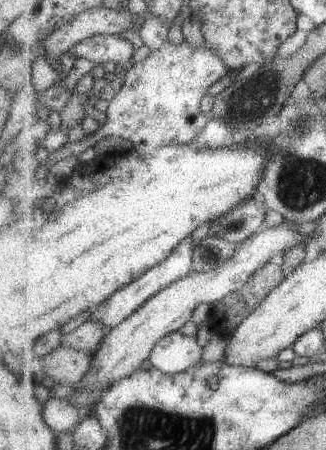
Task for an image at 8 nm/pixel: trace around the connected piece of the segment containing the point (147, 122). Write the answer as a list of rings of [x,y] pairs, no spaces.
[[[182,41],[180,44],[166,42],[160,50],[152,49],[150,56],[142,62],[132,64],[131,69],[123,74],[124,82],[110,101],[106,111],[106,120],[100,130],[90,135],[87,142],[95,147],[104,138],[117,136],[135,144],[135,150],[140,153],[152,153],[154,149],[166,145],[187,145],[198,138],[201,130],[210,122],[210,114],[202,112],[202,100],[207,89],[216,84],[224,74],[230,70],[222,62],[219,55],[212,49],[196,48],[190,42]]]

